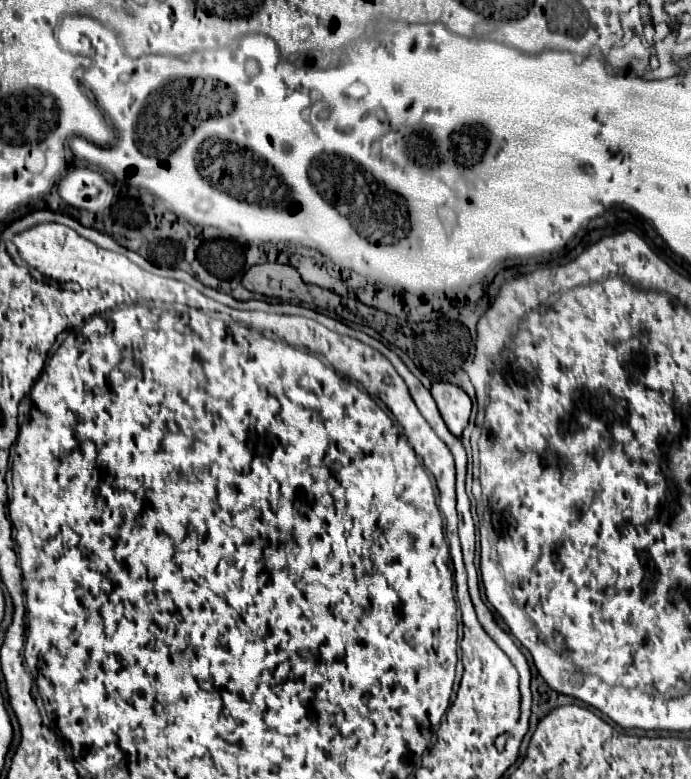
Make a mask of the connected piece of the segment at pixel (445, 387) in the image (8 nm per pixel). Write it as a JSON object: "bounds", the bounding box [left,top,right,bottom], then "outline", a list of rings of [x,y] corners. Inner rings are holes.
{"bounds":[432,382,470,436],"outline":[[[436,382],[432,384],[432,396],[438,404],[438,410],[454,436],[462,436],[462,430],[468,426],[470,418],[470,396],[456,384],[450,382]]]}

